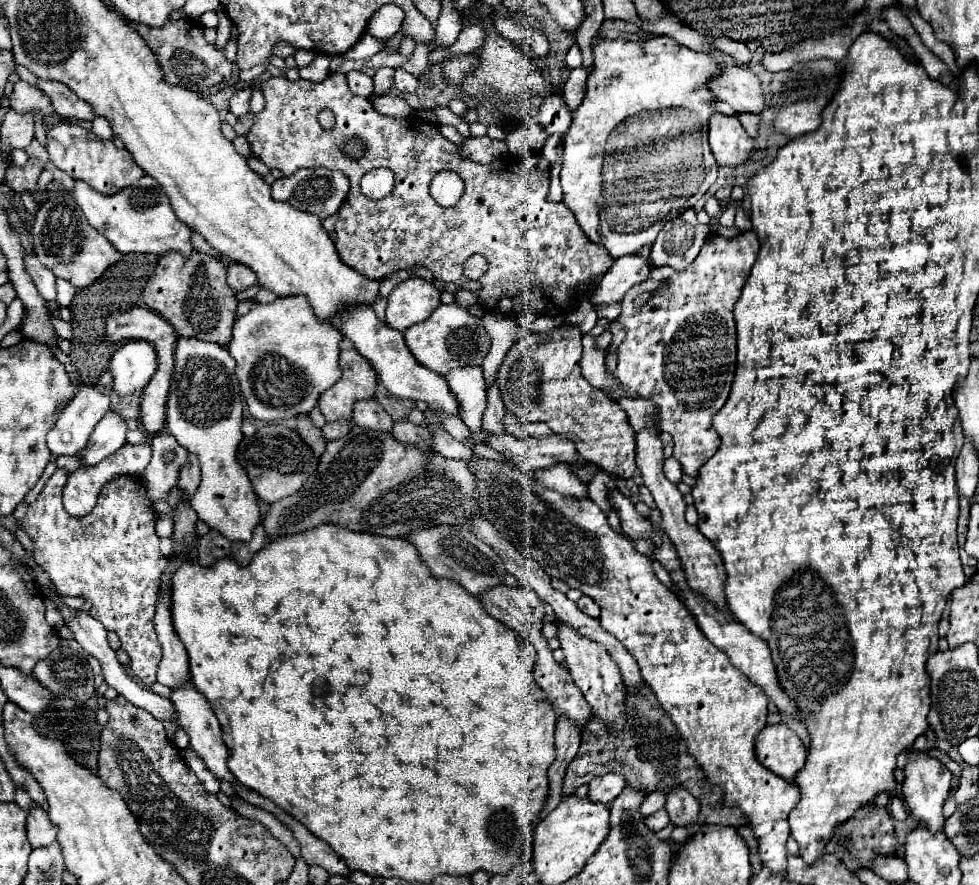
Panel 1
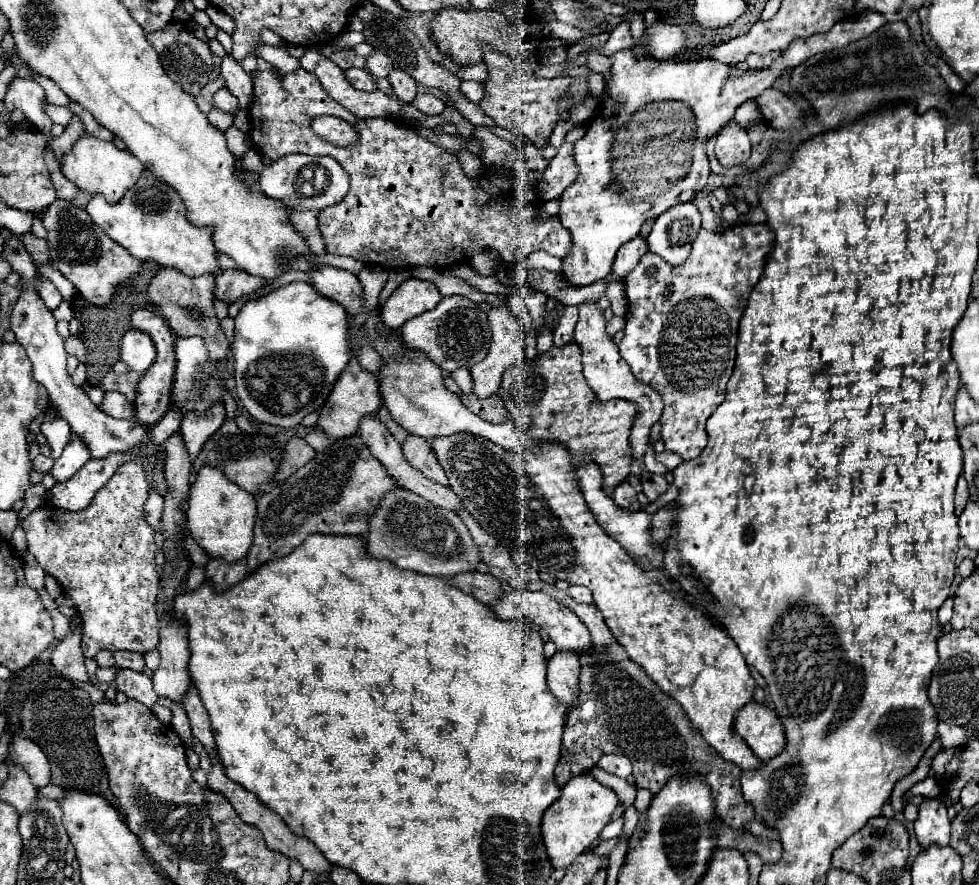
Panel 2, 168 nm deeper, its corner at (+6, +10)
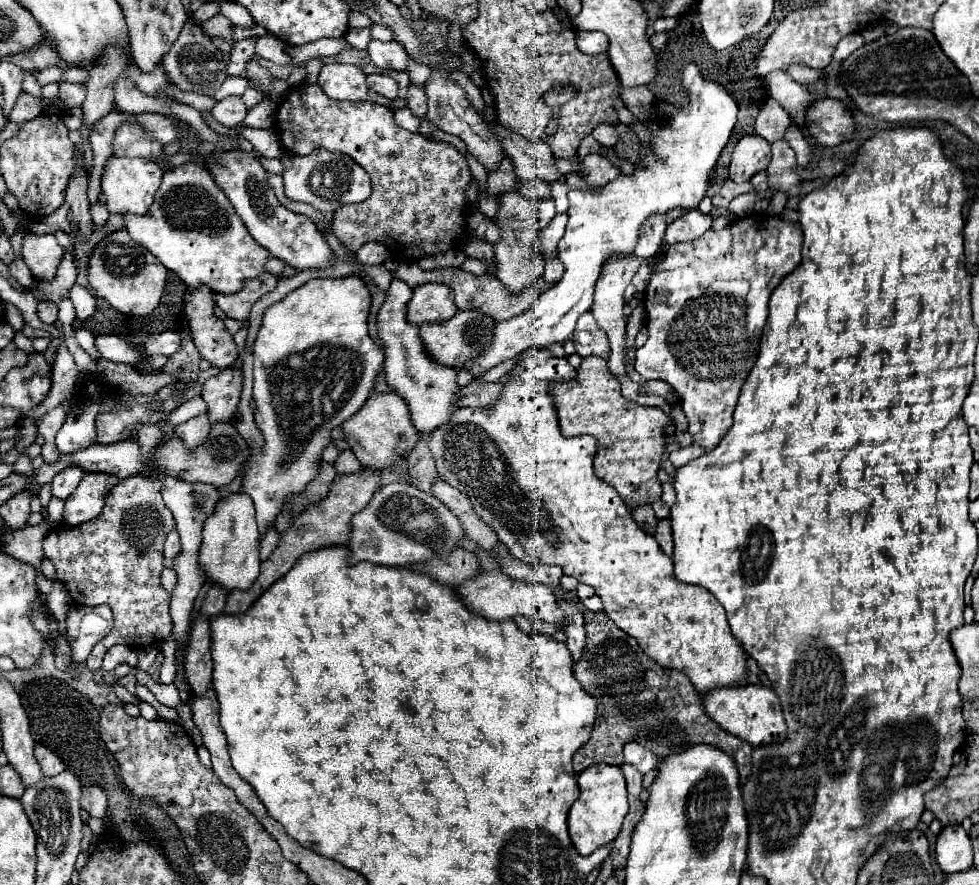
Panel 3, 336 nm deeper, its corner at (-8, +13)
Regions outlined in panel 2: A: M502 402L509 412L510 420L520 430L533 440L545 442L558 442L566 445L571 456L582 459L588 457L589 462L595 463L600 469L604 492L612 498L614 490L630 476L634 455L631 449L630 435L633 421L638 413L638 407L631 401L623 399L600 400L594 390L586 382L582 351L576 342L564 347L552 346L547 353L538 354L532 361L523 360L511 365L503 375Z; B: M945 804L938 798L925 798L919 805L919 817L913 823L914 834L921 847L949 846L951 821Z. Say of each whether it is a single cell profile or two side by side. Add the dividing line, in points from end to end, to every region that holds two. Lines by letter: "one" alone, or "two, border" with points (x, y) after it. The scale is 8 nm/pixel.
A: one
B: one

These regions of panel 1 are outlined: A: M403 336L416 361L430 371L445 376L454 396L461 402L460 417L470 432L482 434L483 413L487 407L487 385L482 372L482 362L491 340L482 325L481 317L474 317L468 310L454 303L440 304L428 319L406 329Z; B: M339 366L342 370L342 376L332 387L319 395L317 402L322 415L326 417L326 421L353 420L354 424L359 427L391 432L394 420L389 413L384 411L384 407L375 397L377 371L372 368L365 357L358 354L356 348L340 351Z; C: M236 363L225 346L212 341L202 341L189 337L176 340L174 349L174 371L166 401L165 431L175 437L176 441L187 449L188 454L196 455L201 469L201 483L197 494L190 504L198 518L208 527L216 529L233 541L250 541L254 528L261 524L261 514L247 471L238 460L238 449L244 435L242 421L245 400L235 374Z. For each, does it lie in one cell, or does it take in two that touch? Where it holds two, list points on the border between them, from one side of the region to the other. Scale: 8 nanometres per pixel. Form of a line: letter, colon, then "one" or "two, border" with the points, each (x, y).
A: two, border (481, 366), (458, 365), (444, 375)
B: two, border (374, 397), (358, 399), (352, 406), (351, 419)
C: one

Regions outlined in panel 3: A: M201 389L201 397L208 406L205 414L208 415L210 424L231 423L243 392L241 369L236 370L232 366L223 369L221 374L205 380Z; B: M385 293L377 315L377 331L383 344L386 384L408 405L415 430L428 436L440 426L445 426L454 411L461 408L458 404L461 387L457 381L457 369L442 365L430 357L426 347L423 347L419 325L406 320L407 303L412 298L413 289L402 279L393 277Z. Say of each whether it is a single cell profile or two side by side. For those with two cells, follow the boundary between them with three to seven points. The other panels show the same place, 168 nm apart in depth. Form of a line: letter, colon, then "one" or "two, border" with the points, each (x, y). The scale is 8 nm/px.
A: one
B: one

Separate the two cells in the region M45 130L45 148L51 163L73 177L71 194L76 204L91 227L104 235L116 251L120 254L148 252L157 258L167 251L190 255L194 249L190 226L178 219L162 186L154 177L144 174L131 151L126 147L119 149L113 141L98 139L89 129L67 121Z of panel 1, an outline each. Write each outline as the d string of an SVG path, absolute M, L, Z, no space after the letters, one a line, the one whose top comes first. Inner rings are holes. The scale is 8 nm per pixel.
M62 121L45 130L45 148L51 163L73 179L86 182L95 191L111 195L124 187L135 186L144 175L144 170L135 163L126 147L119 149L111 140L98 139L92 131L78 124Z
M144 174L135 186L124 187L111 195L95 191L81 179L73 181L74 189L71 194L86 220L95 231L104 235L120 254L148 252L160 258L167 251L179 251L186 256L193 251L190 226L175 215L170 198L165 195L162 186L154 177Z

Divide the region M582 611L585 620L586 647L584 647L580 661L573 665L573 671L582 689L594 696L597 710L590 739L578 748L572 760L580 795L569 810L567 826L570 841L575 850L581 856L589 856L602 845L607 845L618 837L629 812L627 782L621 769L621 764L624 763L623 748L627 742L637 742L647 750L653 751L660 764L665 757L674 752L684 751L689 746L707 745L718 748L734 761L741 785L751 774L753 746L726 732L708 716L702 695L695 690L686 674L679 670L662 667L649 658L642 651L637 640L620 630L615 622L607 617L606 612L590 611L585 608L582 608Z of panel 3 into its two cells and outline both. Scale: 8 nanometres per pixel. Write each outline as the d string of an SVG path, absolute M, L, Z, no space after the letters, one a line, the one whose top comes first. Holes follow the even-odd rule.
M582 608L582 611L585 620L586 647L584 647L580 661L573 665L573 671L582 689L594 696L597 710L590 739L574 753L572 762L575 775L579 775L594 764L621 766L624 763L623 748L627 742L637 742L647 750L653 751L660 764L665 757L674 752L684 751L689 746L707 745L722 750L732 758L738 770L740 784L743 785L751 774L753 746L726 732L708 716L702 695L695 690L686 674L679 670L662 667L649 658L642 651L637 640L620 630L615 622L607 617L606 612L590 611L585 608Z
M603 763L594 764L577 775L577 786L580 795L567 816L568 833L578 854L589 856L602 845L607 845L618 837L629 812L627 782L621 766Z

